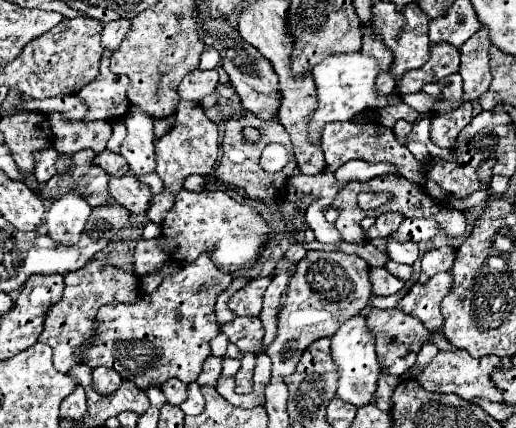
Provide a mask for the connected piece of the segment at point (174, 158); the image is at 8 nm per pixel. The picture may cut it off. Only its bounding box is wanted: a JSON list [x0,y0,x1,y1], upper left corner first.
[147,100,219,224]

